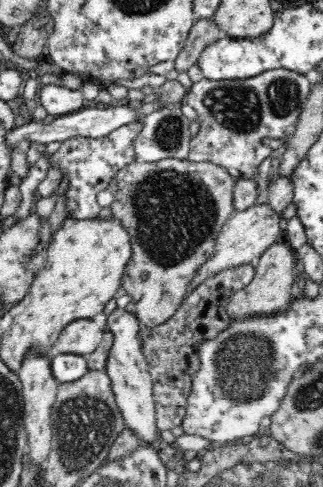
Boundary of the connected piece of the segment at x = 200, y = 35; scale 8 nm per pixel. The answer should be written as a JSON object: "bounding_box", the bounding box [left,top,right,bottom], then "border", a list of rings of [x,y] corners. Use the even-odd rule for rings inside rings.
{"bounding_box":[174,18,225,71],"border":[[[197,18],[191,31],[189,31],[185,46],[175,61],[174,68],[178,71],[187,70],[191,65],[196,64],[205,47],[225,37],[225,33],[211,18]]]}

